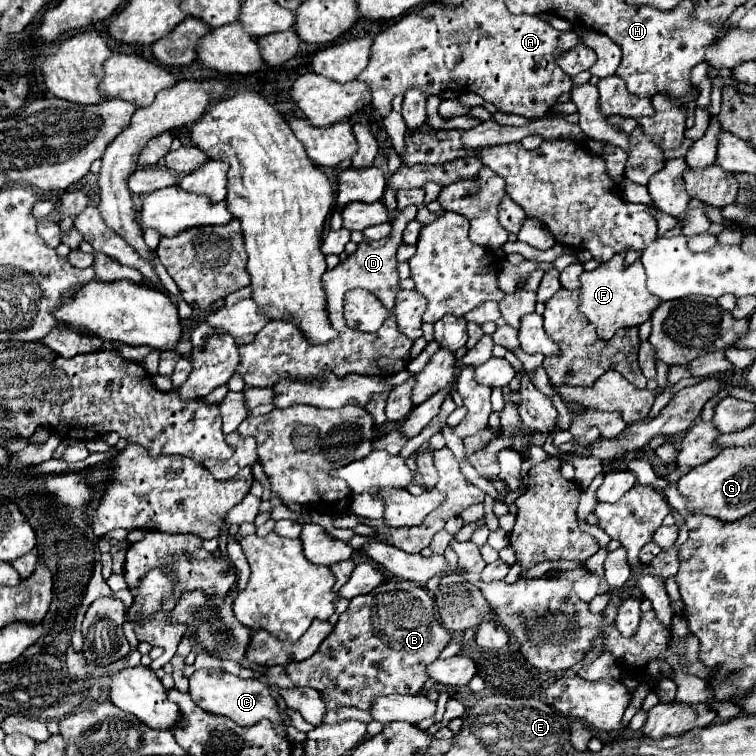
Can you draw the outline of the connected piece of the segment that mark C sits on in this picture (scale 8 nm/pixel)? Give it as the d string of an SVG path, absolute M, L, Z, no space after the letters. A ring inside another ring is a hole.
M201 668L189 678L189 694L197 706L201 706L213 714L227 716L239 726L253 726L259 720L269 720L273 724L275 732L281 738L287 738L285 720L279 714L277 700L273 696L273 692L269 690L269 686L265 686L259 680L253 680L253 678L243 680L243 678L237 678L229 672L223 672L221 668Z

